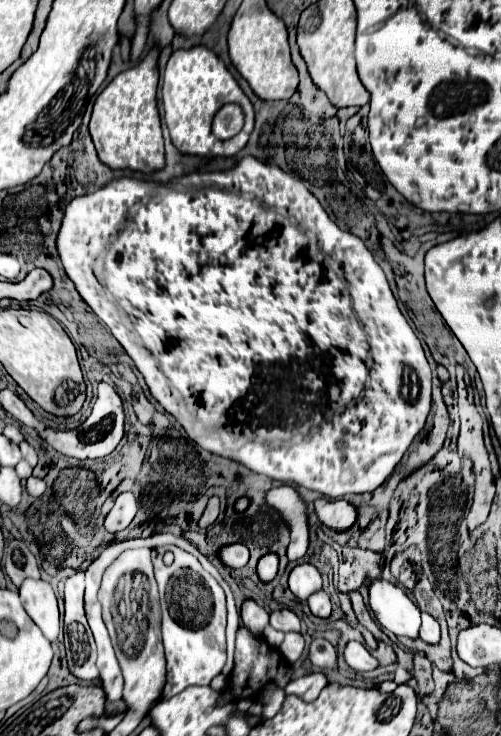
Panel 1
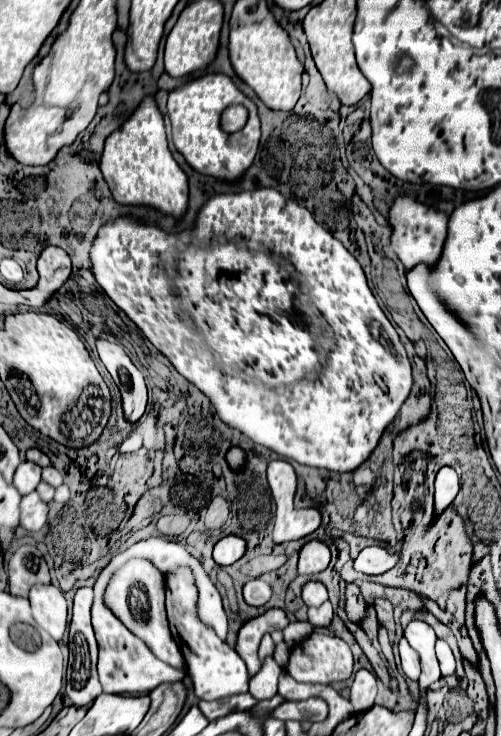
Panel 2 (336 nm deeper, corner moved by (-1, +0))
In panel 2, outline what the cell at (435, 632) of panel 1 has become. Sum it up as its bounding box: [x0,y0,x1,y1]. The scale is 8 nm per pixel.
[437,640,456,676]

